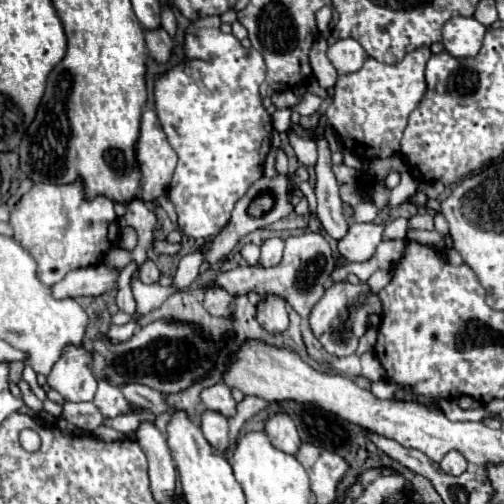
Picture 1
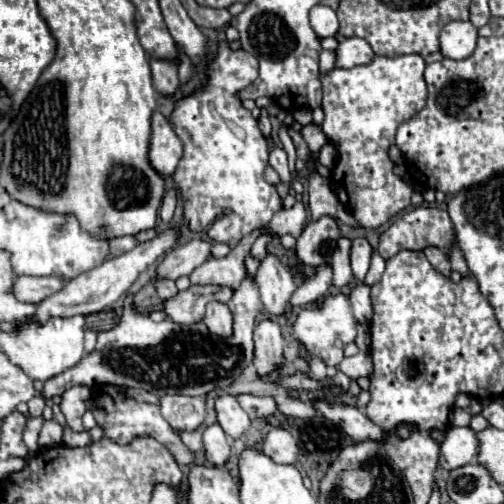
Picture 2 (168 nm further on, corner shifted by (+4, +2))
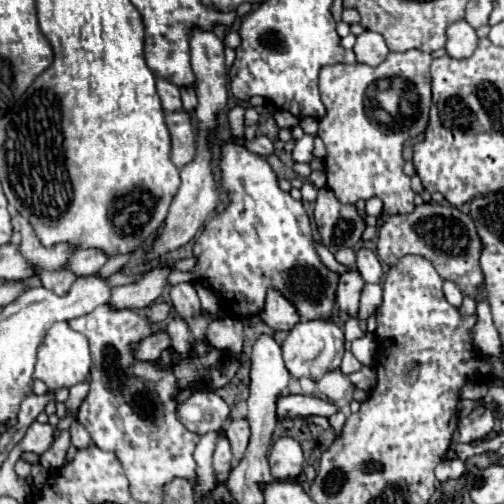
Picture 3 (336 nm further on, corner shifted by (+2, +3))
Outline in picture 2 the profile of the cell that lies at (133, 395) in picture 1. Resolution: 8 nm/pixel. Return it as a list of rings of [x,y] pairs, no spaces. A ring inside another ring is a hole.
[[[164,395],[160,407],[164,419],[176,431],[196,431],[206,419],[206,401],[202,397]]]

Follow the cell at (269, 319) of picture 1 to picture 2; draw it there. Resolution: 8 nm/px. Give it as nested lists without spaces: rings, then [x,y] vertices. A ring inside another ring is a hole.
[[[262,321],[254,329],[254,365],[260,377],[270,375],[284,363],[282,333],[276,321]]]

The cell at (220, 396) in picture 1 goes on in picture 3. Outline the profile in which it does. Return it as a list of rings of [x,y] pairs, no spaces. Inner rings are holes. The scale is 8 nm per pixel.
[[[230,418],[226,436],[228,436],[230,444],[232,444],[232,452],[234,452],[234,458],[236,458],[236,462],[238,462],[238,460],[242,458],[244,450],[246,450],[248,438],[250,438],[248,420],[246,420],[246,418]]]

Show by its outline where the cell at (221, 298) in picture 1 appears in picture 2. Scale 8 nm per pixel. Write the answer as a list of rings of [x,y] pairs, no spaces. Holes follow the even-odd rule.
[[[218,301],[208,303],[204,323],[212,335],[218,335],[218,337],[232,335],[232,313],[224,303],[218,303]]]

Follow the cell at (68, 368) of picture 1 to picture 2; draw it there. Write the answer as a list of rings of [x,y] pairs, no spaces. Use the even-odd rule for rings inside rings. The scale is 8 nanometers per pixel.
[[[76,385],[62,395],[60,409],[62,409],[66,423],[72,431],[84,431],[82,415],[86,409],[90,409],[90,405],[92,405],[92,389],[90,387]]]

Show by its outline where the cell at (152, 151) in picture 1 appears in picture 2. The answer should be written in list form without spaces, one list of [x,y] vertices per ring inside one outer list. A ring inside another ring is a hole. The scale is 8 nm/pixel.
[[[156,111],[152,115],[152,139],[150,139],[150,163],[162,175],[168,177],[176,171],[182,159],[182,141],[174,133],[168,119]]]

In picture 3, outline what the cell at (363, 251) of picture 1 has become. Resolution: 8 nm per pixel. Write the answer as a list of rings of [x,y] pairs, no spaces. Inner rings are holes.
[[[360,248],[356,252],[356,268],[362,274],[364,282],[380,282],[382,278],[382,266],[378,256],[370,248]]]

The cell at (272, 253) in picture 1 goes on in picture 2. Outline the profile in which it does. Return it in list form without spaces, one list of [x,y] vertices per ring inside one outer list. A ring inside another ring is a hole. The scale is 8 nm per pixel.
[[[268,255],[262,259],[254,281],[260,285],[260,297],[266,313],[282,315],[290,309],[290,297],[296,291],[296,283],[292,273],[276,257]]]

